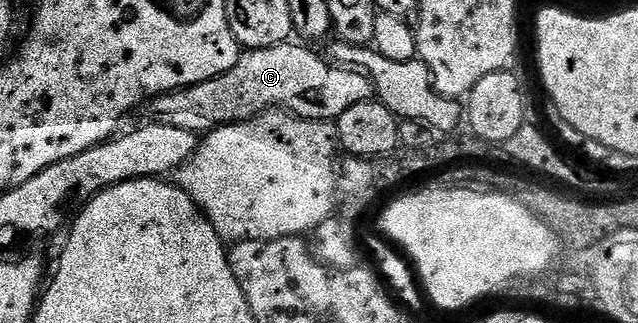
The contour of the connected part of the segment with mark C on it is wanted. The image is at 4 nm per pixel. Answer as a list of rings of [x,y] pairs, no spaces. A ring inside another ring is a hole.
[[[286,41],[280,46],[260,50],[244,49],[229,72],[151,99],[145,106],[146,117],[153,122],[173,124],[173,128],[210,132],[232,122],[247,122],[257,114],[278,107],[310,122],[330,123],[349,112],[353,104],[365,104],[376,97],[375,86],[368,74],[337,66],[322,53],[314,54],[307,47],[310,45],[291,45]]]

